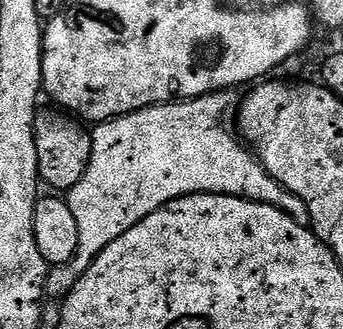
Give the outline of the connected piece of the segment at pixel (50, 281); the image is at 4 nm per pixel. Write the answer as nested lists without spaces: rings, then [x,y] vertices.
[[[232,91],[212,92],[194,100],[182,100],[171,104],[156,104],[126,116],[116,116],[114,120],[100,121],[92,129],[93,149],[86,172],[76,186],[67,192],[67,203],[71,214],[75,214],[75,226],[79,230],[79,242],[75,254],[69,263],[59,264],[49,269],[49,276],[45,280],[46,297],[64,298],[76,286],[79,278],[93,264],[93,259],[115,238],[127,234],[131,226],[143,222],[155,210],[180,196],[194,196],[195,194],[211,194],[212,196],[238,196],[240,200],[254,200],[267,206],[275,206],[283,210],[299,226],[308,228],[310,224],[310,210],[301,198],[291,194],[257,161],[257,157],[238,137],[234,129],[225,125],[225,119],[230,119],[235,108]]]

